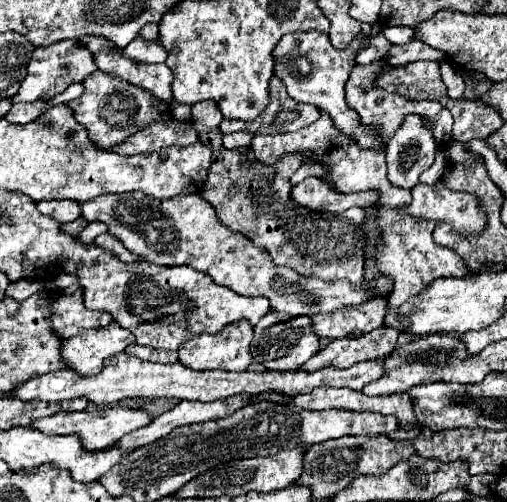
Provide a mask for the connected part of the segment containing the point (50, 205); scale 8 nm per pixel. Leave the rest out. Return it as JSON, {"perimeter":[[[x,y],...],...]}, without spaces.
{"perimeter":[[[51,200],[51,202],[37,202],[37,208],[41,214],[45,216],[51,216],[59,222],[71,222],[71,220],[77,220],[81,216],[81,208],[79,208],[79,202],[75,200]]]}

